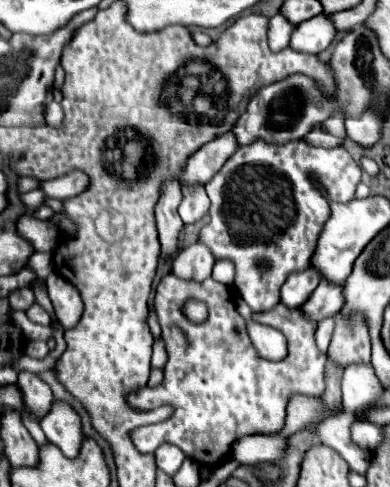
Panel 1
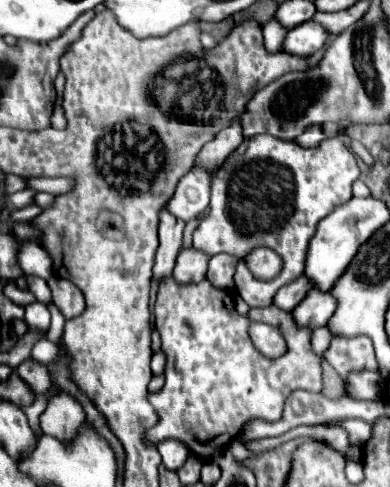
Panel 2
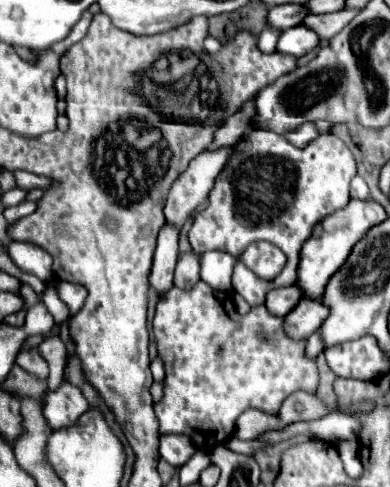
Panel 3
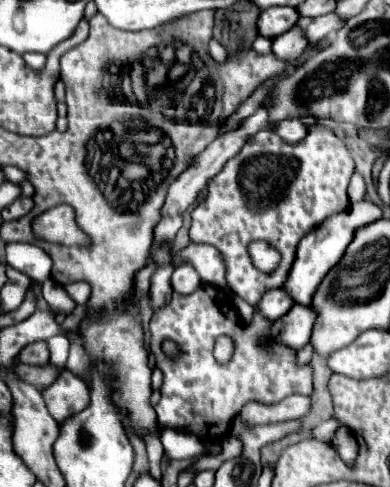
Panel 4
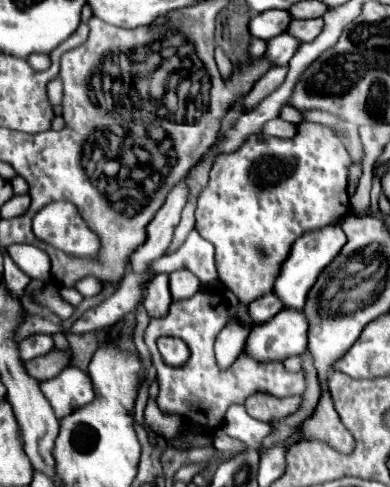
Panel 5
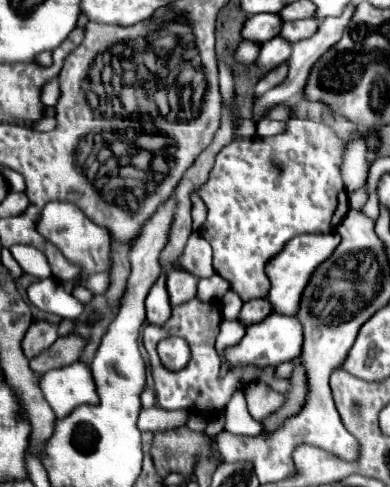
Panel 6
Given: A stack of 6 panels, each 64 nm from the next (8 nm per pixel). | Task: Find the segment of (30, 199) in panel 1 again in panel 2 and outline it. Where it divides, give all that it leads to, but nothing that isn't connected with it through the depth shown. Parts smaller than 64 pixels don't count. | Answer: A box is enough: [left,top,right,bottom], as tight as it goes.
[10,190,34,208]

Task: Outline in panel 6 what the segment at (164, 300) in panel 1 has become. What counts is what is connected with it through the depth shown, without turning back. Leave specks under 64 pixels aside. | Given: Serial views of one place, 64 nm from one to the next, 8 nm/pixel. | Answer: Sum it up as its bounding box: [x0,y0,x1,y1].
[144,298,288,412]

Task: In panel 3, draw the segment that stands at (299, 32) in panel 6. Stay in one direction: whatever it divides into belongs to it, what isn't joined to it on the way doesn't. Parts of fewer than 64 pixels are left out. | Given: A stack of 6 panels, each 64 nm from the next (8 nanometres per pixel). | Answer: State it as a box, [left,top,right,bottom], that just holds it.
[304,10,358,42]

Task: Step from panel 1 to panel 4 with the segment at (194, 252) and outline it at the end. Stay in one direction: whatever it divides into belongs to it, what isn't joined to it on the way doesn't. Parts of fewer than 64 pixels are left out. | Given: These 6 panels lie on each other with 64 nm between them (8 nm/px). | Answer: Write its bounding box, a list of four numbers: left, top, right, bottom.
[172,264,200,294]

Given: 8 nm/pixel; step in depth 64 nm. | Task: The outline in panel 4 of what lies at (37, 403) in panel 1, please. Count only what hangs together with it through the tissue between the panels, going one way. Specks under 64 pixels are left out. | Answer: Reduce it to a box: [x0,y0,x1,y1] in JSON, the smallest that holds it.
[18,342,50,364]

